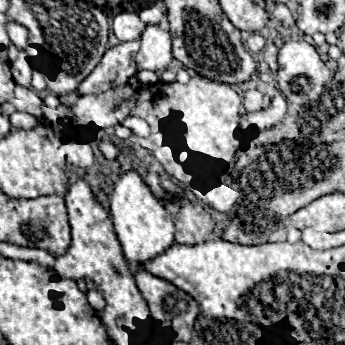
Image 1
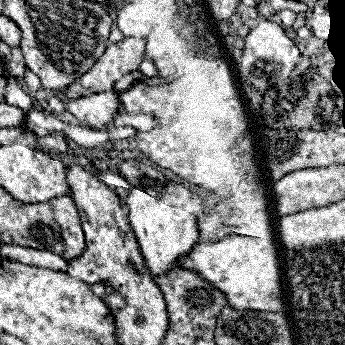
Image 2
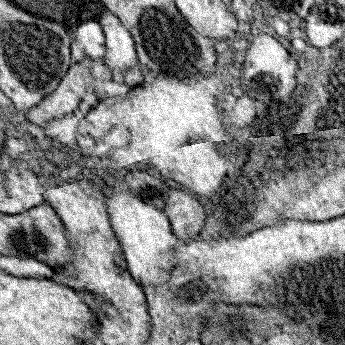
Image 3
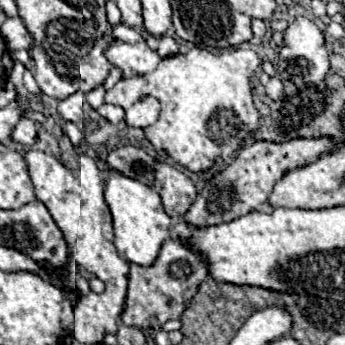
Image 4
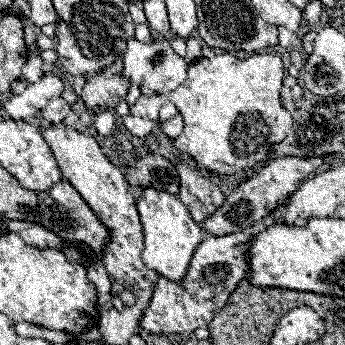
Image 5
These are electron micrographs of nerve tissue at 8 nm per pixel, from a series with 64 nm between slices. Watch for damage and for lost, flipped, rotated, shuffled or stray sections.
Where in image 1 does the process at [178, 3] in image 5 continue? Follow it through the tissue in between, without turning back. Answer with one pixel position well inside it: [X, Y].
[156, 55]

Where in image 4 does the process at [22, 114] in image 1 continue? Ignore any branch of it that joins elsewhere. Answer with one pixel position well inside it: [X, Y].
[26, 132]

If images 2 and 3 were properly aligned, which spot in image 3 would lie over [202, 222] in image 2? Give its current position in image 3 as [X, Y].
[173, 223]

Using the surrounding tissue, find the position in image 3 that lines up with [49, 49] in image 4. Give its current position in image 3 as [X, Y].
[13, 57]

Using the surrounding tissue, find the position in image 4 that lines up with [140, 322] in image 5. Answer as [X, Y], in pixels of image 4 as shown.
[112, 314]

